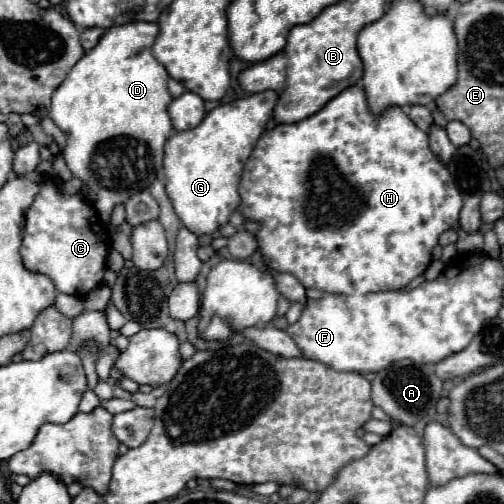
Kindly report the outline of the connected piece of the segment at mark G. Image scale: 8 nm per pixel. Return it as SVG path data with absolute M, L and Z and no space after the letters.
M274 90L248 94L244 98L232 100L228 104L220 104L206 114L206 118L192 130L176 132L164 148L164 174L168 178L166 192L172 198L174 210L182 225L197 235L211 234L217 231L222 224L228 222L230 214L238 208L238 182L246 160L250 158L258 138L264 134L268 120L274 114L274 106L278 102L278 94Z

